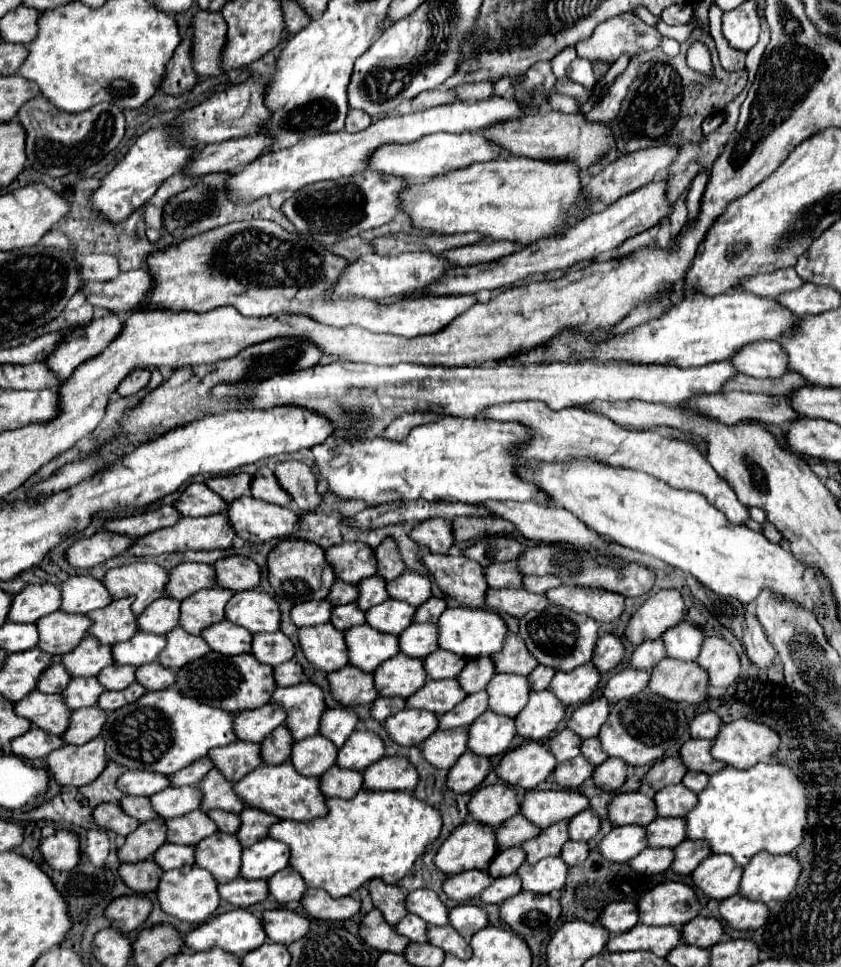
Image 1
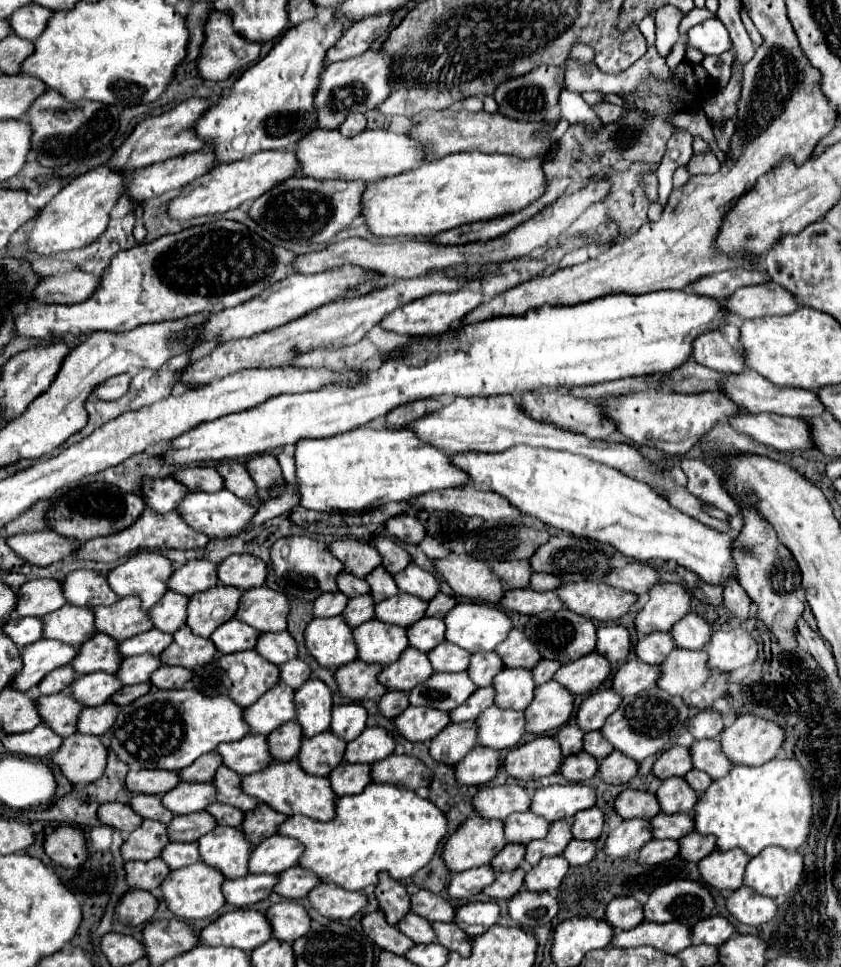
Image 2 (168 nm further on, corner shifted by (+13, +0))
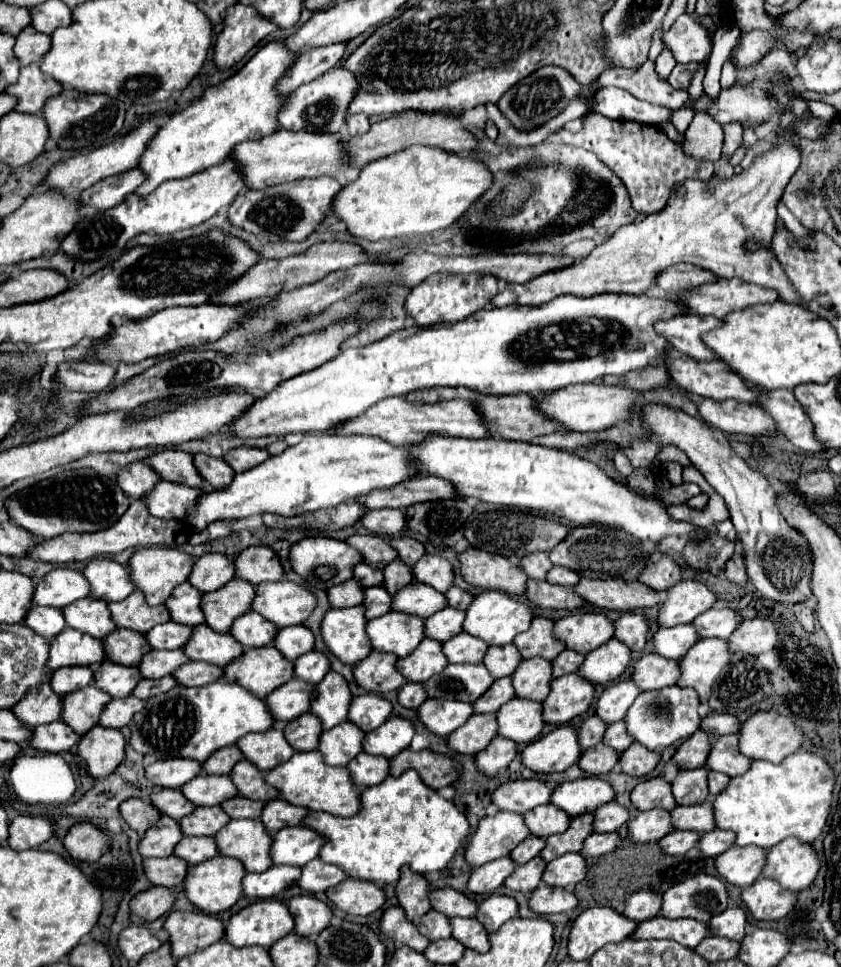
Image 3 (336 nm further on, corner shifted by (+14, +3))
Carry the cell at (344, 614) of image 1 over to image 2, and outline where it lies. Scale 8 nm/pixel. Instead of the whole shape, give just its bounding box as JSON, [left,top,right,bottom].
[346,595,374,627]

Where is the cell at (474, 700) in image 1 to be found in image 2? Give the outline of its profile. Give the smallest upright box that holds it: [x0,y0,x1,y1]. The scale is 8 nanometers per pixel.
[450,687,496,723]

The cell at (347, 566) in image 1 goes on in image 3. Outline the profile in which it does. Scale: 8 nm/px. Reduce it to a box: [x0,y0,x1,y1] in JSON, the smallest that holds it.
[345,534,397,570]

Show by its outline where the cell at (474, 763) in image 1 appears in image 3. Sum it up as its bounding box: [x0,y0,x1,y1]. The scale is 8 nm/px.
[475,736,517,776]

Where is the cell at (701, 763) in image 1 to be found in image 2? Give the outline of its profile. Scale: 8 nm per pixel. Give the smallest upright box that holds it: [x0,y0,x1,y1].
[690,739,734,779]

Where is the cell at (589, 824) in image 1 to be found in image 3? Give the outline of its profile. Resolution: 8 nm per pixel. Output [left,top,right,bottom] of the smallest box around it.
[593,802,629,832]

